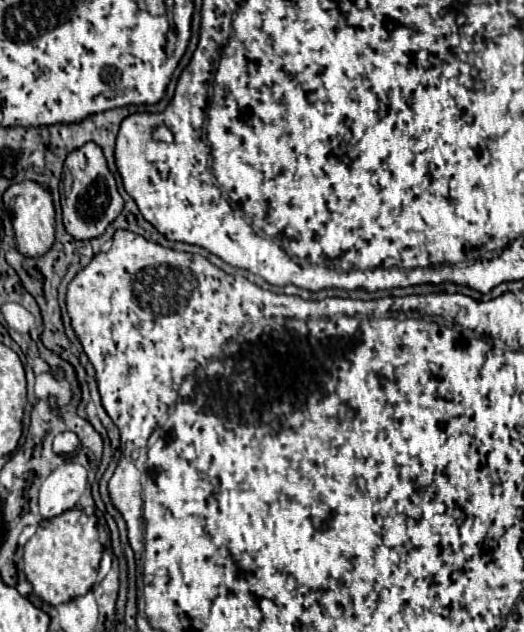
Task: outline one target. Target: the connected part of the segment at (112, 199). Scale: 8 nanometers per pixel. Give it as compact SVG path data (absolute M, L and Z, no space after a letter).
M94 141L82 145L82 149L74 149L64 161L64 173L60 181L60 197L62 197L62 215L66 231L76 239L92 239L104 233L104 229L120 215L124 201L116 189L114 175L110 173L104 153Z

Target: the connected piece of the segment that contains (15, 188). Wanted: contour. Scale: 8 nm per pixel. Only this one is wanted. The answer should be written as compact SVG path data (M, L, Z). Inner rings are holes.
M34 181L14 183L4 193L4 207L12 213L18 251L26 257L44 255L54 243L54 201L50 191Z

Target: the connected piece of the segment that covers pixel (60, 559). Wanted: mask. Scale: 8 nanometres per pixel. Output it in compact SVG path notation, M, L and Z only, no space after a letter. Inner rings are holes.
M70 509L58 517L40 521L38 531L24 545L26 579L32 583L34 593L50 605L60 605L88 593L98 579L100 559L98 519L96 515L86 515L82 509Z

